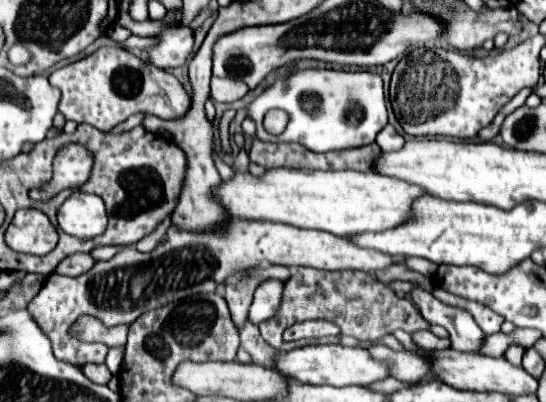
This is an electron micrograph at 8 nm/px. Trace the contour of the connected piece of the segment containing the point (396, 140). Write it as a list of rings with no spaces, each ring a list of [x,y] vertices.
[[[386,124],[386,128],[376,136],[376,144],[382,148],[382,152],[394,152],[404,146],[404,138],[394,130],[394,126]]]

